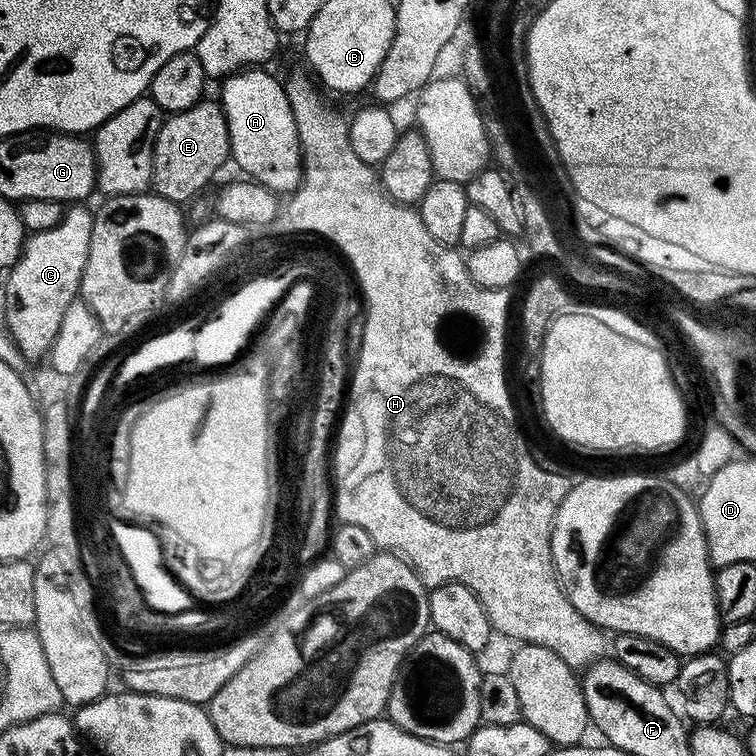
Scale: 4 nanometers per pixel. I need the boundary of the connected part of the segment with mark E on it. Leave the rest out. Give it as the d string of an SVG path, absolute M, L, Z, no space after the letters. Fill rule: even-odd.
M202 98L194 106L190 106L190 110L182 110L181 112L173 112L165 119L163 126L160 128L160 133L156 139L154 146L154 158L152 159L152 183L151 187L154 189L156 195L172 200L175 204L183 205L184 200L188 200L191 196L196 196L212 179L216 176L216 171L223 166L224 163L229 163L230 153L232 151L232 143L230 142L230 130L228 129L228 119L224 116L223 107L215 99L208 100L209 98Z

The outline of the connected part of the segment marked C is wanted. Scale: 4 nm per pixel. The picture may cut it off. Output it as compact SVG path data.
M76 202L65 211L58 226L50 226L50 230L33 232L25 239L24 250L13 268L7 269L8 281L4 284L4 324L16 343L16 348L28 360L43 361L52 348L54 338L58 334L58 326L62 326L62 318L66 318L66 310L78 299L82 270L86 270L86 258L90 254L90 234L92 233L93 209L83 203Z

